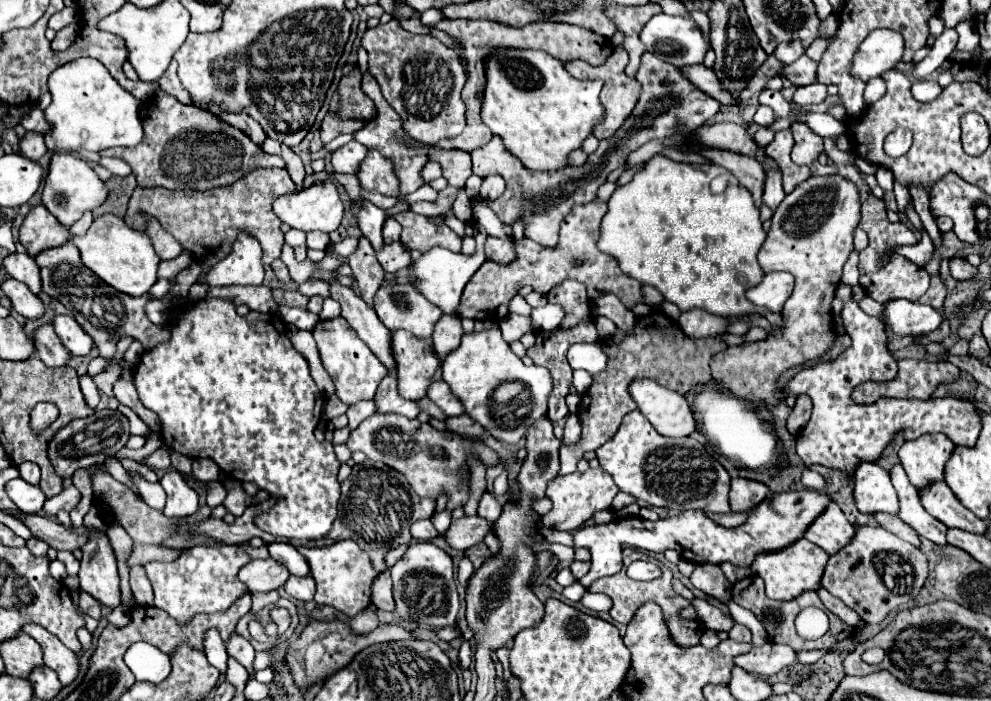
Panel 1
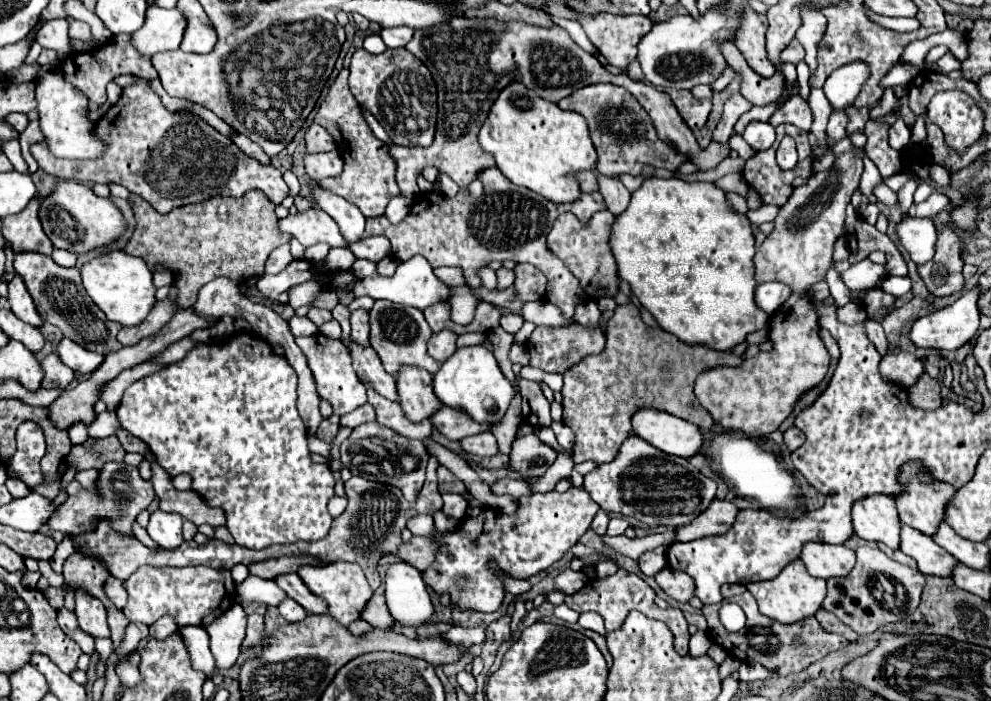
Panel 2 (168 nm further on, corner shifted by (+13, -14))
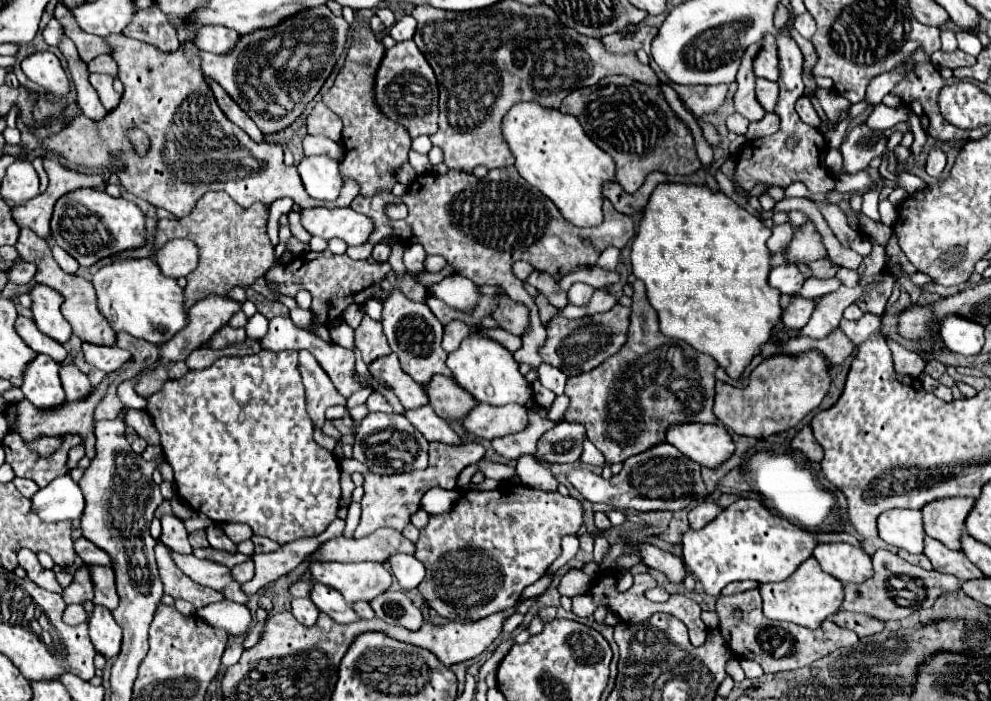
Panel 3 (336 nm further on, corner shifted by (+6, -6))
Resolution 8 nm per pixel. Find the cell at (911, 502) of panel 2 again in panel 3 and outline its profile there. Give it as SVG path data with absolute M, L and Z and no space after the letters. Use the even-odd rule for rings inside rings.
M946 498L942 502L930 502L922 508L926 534L940 540L950 550L962 550L962 536L966 534L964 522L974 508L972 498Z

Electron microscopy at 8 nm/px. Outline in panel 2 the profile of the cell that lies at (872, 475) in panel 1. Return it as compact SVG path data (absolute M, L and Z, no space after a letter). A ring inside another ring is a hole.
M871 494L853 504L853 528L863 540L885 542L889 548L899 548L899 514L895 502L885 494Z

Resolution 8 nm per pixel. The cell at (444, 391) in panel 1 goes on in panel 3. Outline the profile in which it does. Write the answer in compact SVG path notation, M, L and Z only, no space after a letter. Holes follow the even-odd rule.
M480 404L476 406L466 422L466 432L476 434L478 438L494 440L508 434L522 432L528 426L528 408L522 404L506 404L506 406L490 406Z

